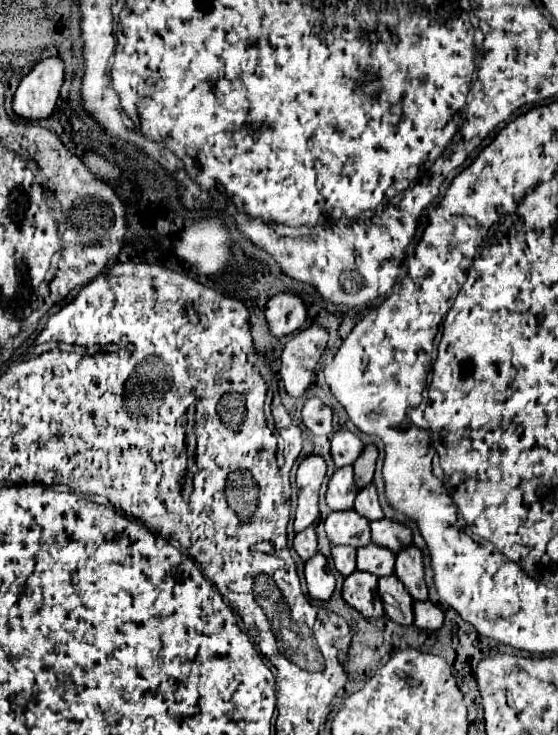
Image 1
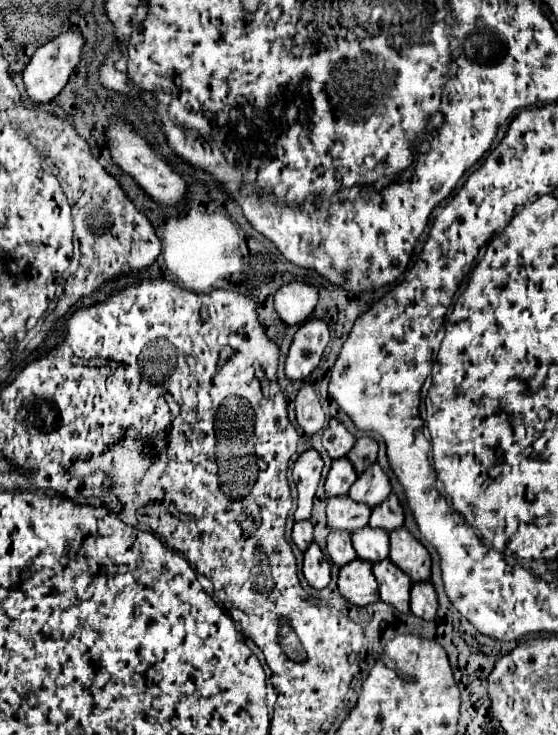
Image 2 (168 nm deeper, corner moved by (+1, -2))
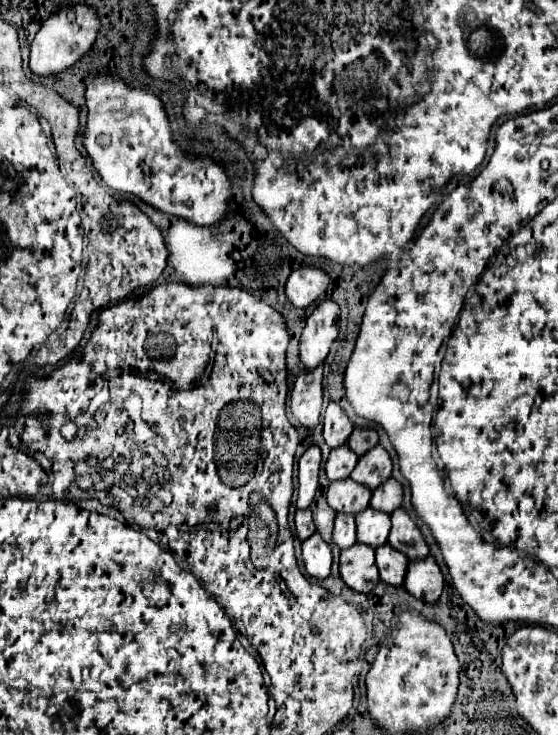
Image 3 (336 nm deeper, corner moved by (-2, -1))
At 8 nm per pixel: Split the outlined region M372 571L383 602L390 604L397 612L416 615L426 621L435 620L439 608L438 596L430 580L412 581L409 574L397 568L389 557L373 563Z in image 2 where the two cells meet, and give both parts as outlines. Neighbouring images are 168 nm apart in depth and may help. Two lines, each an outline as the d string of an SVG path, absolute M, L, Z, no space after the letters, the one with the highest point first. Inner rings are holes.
M389 557L373 563L372 571L379 585L380 599L397 612L410 614L410 589L414 581L409 579L409 574L397 568Z
M430 580L413 583L410 589L410 616L416 615L426 621L435 620L439 605L434 589L434 584Z

